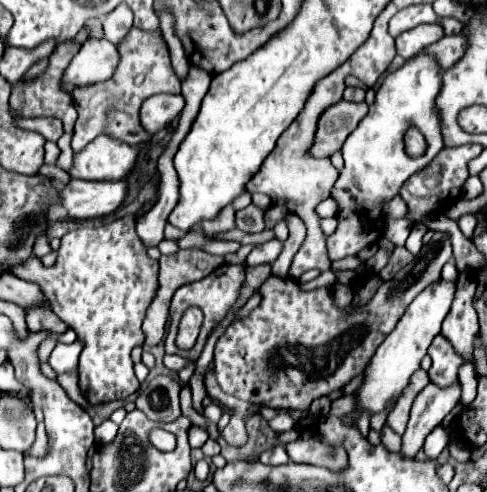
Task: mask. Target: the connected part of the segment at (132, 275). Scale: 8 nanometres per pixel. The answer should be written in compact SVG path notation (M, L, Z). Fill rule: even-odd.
M127 214L107 226L99 228L77 228L67 232L61 238L57 252L57 262L51 268L43 268L39 258L27 260L19 268L13 268L13 274L31 280L43 288L51 310L75 330L77 340L83 342L83 352L79 358L79 386L85 392L91 404L105 404L111 400L125 400L133 392L139 390L139 380L133 372L131 350L135 346L143 346L143 316L147 312L147 304L151 304L151 296L155 296L157 288L157 260L147 256L145 244L139 240L135 232L135 216Z

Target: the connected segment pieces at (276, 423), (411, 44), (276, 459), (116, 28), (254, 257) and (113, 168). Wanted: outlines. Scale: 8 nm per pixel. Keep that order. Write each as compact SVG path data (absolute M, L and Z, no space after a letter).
M279 410L279 414L277 414L269 424L271 424L271 428L273 428L275 432L287 432L287 430L293 428L293 418L289 416L287 410Z
M419 24L397 36L397 54L409 60L411 56L419 54L423 48L435 44L441 38L443 28L439 28L439 24Z
M279 444L279 446L263 452L261 458L259 458L259 462L261 464L267 464L267 466L279 466L279 464L287 464L289 462L289 456L285 452L285 446Z
M125 2L119 4L119 8L115 8L103 22L105 38L109 42L113 42L115 46L121 44L121 40L129 34L131 28L133 28L133 12L129 10L129 6Z
M277 238L265 242L265 244L259 244L253 248L253 252L247 256L245 264L247 266L257 266L257 264L271 264L277 260L277 256L281 254L283 250L283 242L279 242Z
M103 132L83 152L75 154L69 174L83 180L123 180L135 168L137 156L139 148Z

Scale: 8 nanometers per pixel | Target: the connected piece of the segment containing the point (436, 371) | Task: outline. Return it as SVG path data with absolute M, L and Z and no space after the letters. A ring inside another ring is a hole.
M439 334L431 348L429 348L429 356L433 360L433 366L429 370L429 378L433 384L439 386L447 386L457 382L457 370L459 370L459 356L455 354L455 350L451 348L451 344L447 344L447 340L443 340L443 336Z

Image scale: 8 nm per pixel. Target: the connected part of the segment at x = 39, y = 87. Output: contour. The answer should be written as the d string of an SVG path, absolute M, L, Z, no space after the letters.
M69 40L67 44L59 44L59 46L55 48L55 52L51 54L51 58L49 58L49 68L45 70L43 80L37 78L37 80L33 80L33 82L23 82L23 84L17 82L17 84L13 86L9 104L11 104L11 108L19 114L19 117L33 118L45 116L59 118L59 120L63 122L63 130L65 130L67 134L73 132L73 124L75 124L75 120L77 120L77 112L75 112L75 106L73 106L71 96L67 96L65 92L59 90L59 80L61 80L63 68L71 62L71 56L75 56L77 50L79 50L79 46L77 46L73 40Z

